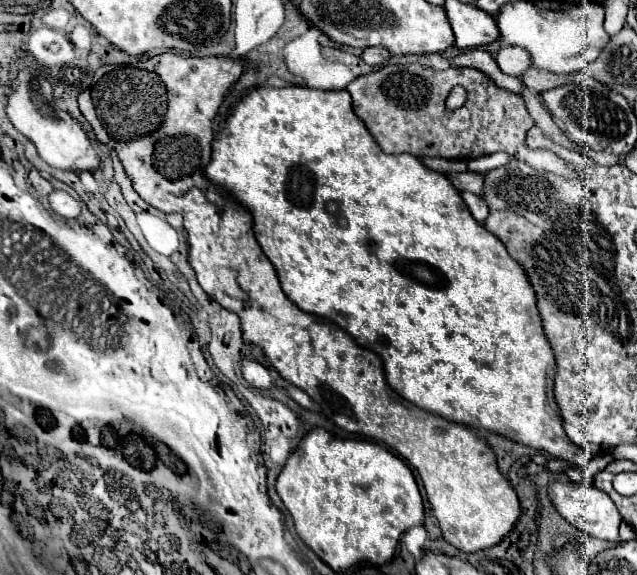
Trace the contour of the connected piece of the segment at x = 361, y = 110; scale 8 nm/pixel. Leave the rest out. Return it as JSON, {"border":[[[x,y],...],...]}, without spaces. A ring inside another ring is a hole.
{"border":[[[387,64],[349,82],[347,92],[353,98],[355,114],[367,124],[383,152],[409,152],[417,158],[439,156],[455,160],[507,152],[509,156],[523,160],[537,170],[569,176],[573,174],[571,168],[553,152],[527,148],[525,134],[533,126],[533,118],[529,116],[523,98],[509,90],[501,90],[477,68],[433,70],[421,64]],[[453,86],[463,86],[467,92],[467,102],[457,110],[449,110],[445,106]]]}

